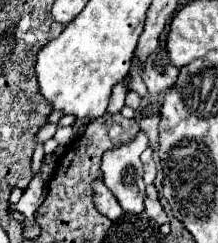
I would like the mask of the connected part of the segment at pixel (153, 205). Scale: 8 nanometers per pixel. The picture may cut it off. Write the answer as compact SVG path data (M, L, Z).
M150 184L146 186L146 198L144 198L144 206L146 206L146 214L156 222L156 224L166 224L168 222L168 216L158 200L158 192L156 188Z

